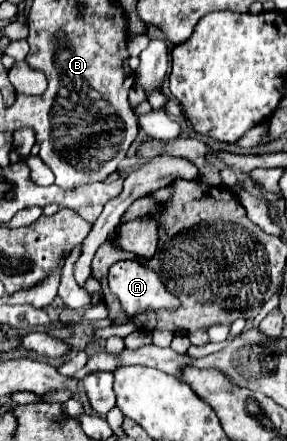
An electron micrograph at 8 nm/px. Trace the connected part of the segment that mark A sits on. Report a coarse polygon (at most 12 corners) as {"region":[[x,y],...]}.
{"region":[[117,261],[107,281],[129,319],[151,309],[175,311],[151,267]]}

